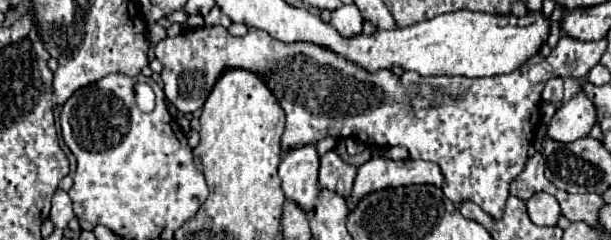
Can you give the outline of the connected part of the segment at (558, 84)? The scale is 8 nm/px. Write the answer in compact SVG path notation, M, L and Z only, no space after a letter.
M559 76L551 78L547 84L545 84L545 90L543 90L543 100L547 102L555 102L555 104L561 104L561 98L563 98L563 80Z

